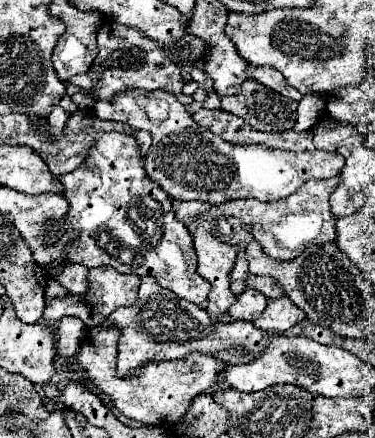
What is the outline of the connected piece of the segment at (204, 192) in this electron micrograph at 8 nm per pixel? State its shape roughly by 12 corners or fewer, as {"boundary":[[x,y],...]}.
{"boundary":[[172,92],[98,100],[152,136],[146,174],[176,200],[274,202],[340,174],[338,152],[238,146]]}

